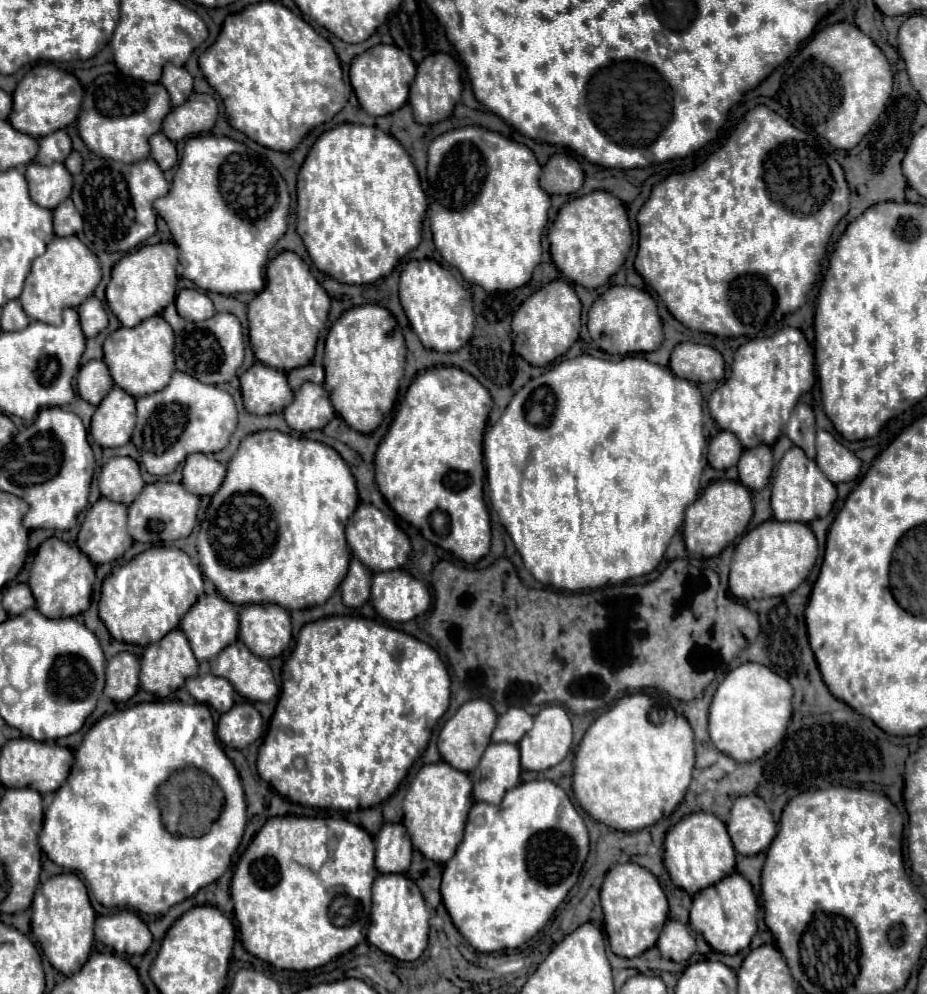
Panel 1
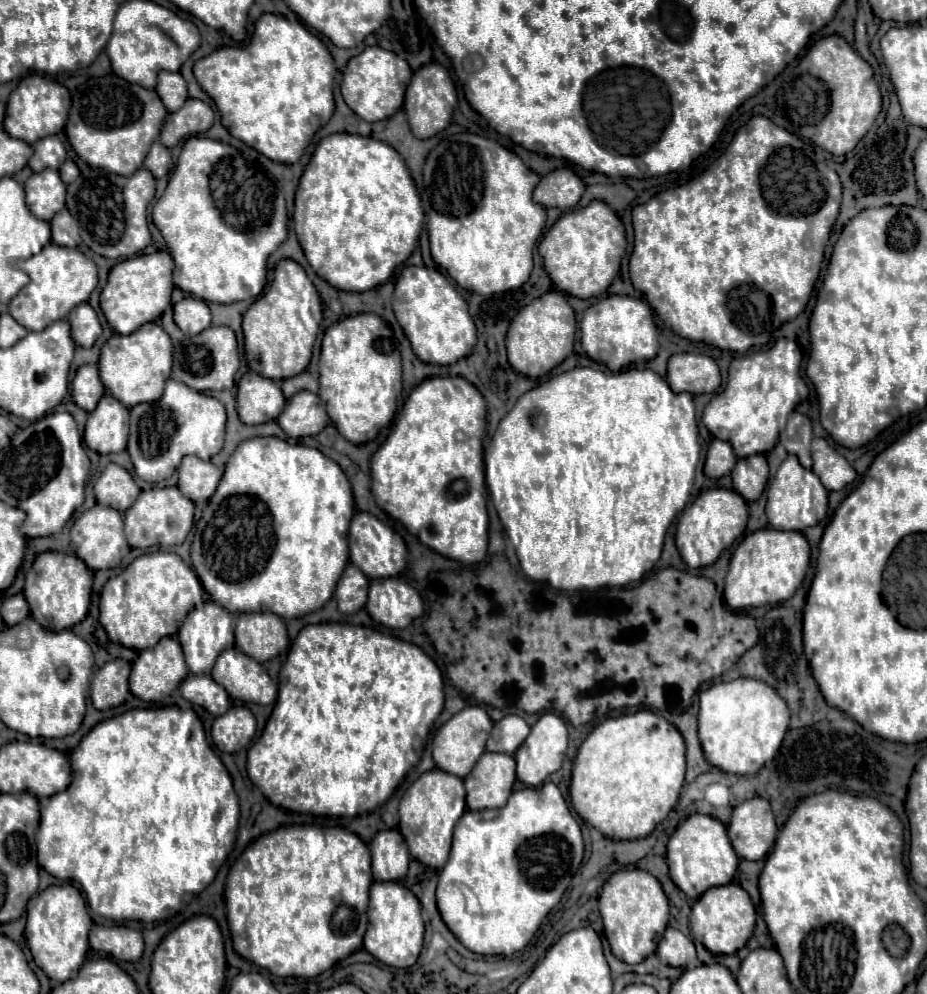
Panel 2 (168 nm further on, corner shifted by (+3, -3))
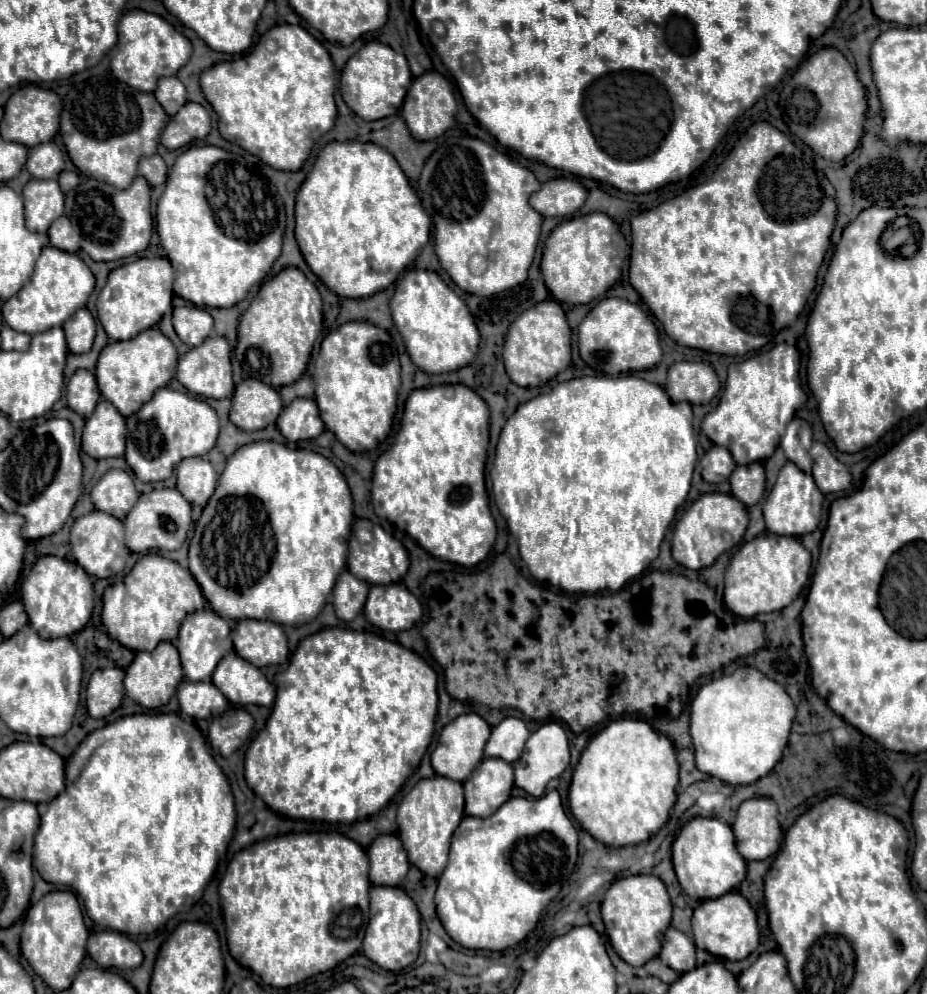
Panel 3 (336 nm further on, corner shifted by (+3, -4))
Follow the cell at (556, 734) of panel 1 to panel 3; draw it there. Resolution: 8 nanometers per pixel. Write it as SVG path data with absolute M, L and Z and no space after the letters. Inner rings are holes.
M546 722L542 724L536 732L530 734L522 756L512 764L514 766L514 776L516 776L516 786L524 788L530 796L540 798L544 794L546 784L552 778L558 778L564 768L570 762L570 752L568 752L568 738L564 728L558 722Z

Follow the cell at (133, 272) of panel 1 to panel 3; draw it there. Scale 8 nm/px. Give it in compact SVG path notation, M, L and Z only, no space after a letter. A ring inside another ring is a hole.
M138 258L114 268L96 302L98 320L106 334L112 340L130 340L138 332L156 326L164 312L172 308L172 282L174 268L166 258Z

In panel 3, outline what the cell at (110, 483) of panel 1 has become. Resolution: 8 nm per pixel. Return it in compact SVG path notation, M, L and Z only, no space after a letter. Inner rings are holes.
M112 468L92 488L90 498L98 510L124 520L124 516L138 500L138 490L134 488L134 480L128 472Z

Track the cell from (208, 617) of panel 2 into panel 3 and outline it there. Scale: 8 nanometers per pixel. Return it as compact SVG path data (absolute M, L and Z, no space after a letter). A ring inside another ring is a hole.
M198 610L192 612L184 618L182 626L180 626L180 634L176 638L176 646L182 658L182 668L184 668L184 676L192 682L200 682L200 680L210 680L216 664L220 662L220 658L224 654L228 654L232 650L232 640L230 640L230 624L226 618L222 618L220 614L212 612L212 610Z

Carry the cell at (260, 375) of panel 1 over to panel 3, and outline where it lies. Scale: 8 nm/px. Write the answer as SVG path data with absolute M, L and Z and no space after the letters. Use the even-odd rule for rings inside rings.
M248 378L236 386L230 420L240 430L262 430L268 424L276 422L280 410L280 394L272 386L266 386L256 378Z

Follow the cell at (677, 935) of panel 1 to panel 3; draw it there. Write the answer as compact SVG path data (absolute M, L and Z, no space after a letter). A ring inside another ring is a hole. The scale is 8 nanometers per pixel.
M670 926L662 940L662 952L658 956L666 966L678 974L696 968L696 948L694 942L674 926Z

